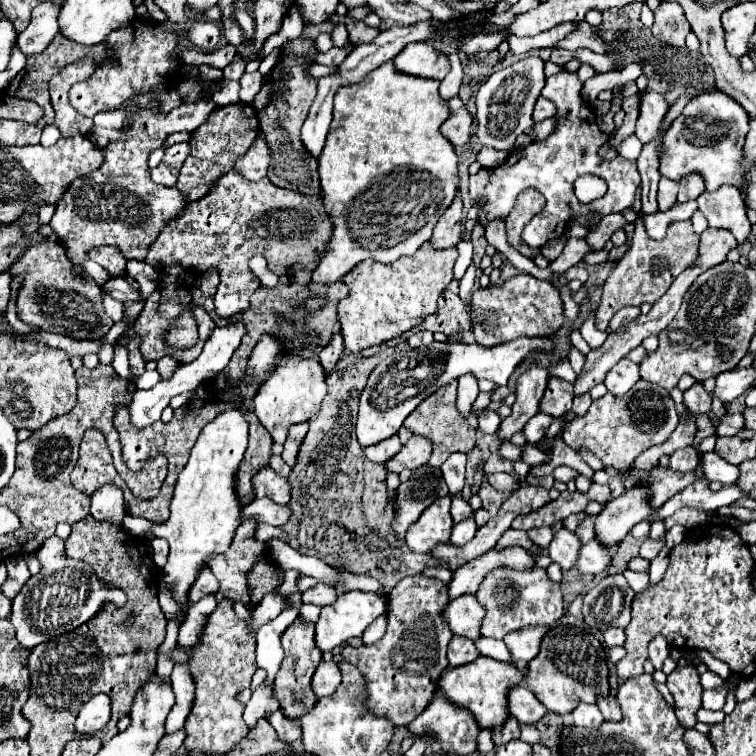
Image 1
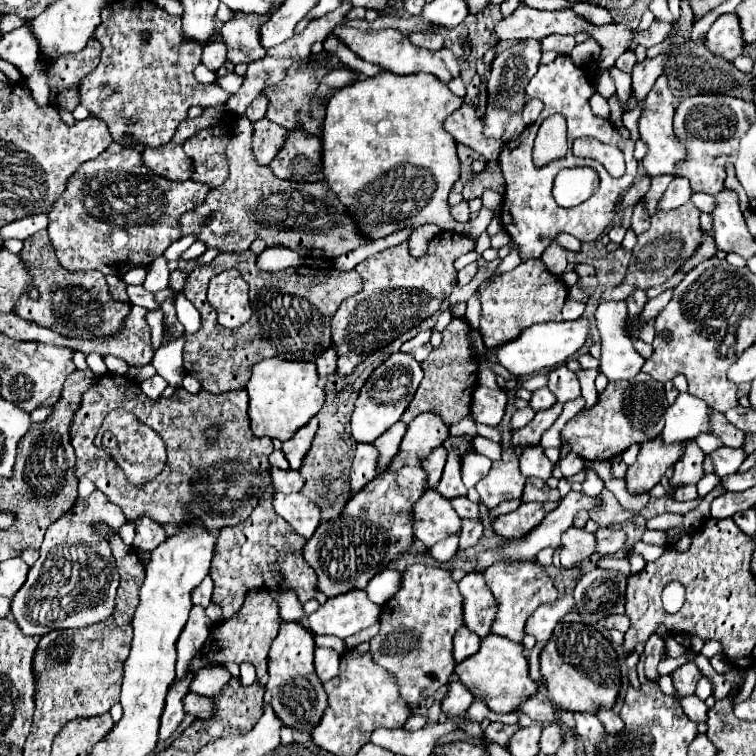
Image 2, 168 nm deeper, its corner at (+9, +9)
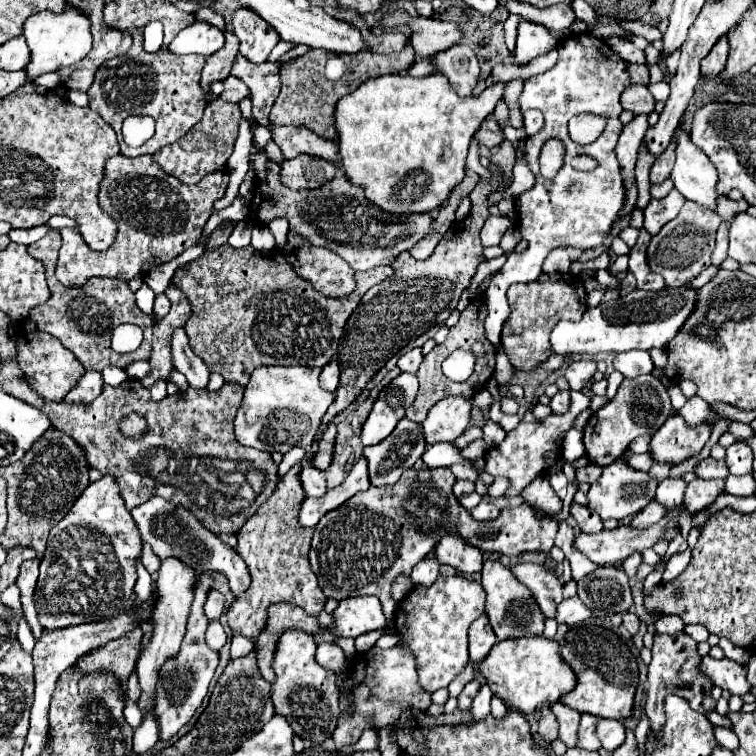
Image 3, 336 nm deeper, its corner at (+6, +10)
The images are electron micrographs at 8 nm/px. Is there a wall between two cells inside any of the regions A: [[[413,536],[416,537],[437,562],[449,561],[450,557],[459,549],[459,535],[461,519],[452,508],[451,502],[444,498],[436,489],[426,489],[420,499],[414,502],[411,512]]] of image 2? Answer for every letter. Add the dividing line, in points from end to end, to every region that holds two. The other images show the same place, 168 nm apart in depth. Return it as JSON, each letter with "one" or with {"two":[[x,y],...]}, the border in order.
{"A":{"two":[[458,535],[450,534],[434,543],[428,549]]}}

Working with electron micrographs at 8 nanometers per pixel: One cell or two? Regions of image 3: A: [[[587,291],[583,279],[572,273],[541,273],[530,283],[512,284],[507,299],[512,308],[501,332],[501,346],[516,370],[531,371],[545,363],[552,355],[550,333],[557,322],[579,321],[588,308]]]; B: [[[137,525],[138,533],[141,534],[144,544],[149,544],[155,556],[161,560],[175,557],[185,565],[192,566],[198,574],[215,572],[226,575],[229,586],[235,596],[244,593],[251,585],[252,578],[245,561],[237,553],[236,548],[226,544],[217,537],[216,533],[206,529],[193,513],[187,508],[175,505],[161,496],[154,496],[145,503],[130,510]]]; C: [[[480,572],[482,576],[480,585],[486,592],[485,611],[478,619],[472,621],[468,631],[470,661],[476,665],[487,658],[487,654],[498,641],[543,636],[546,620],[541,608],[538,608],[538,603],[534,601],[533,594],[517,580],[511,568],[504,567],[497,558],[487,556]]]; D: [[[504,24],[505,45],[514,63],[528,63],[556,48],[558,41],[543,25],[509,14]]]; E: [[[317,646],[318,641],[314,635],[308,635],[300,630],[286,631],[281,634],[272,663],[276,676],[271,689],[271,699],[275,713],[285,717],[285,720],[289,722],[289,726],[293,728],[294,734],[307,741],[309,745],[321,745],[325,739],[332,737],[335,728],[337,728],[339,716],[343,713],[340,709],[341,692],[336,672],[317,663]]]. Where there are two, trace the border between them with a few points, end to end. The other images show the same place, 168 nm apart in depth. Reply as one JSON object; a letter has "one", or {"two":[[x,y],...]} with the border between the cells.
{"A":"one","B":"one","C":{"two":[[484,611],[490,626],[498,640]]},"D":{"two":[[521,18],[518,22],[515,38],[516,45],[512,56]]},"E":"one"}

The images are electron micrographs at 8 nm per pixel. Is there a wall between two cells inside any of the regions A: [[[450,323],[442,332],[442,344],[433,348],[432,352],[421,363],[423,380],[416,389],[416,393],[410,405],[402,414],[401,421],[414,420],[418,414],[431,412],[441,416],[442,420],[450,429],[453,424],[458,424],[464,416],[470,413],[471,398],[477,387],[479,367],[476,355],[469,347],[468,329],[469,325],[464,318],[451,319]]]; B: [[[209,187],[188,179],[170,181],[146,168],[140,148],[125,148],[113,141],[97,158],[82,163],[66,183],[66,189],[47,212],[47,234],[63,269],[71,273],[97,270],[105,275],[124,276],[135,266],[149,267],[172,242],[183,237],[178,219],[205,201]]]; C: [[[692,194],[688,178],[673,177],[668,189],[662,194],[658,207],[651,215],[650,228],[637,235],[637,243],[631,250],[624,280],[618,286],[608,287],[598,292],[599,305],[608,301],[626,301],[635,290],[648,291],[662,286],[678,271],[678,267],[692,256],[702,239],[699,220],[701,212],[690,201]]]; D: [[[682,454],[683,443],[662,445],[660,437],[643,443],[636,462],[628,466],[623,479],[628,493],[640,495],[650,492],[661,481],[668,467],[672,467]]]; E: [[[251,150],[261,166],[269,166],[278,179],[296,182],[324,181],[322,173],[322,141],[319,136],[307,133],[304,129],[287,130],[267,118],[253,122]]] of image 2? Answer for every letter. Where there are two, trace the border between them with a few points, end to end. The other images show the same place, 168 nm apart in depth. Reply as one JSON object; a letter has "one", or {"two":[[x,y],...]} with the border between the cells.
{"A":"one","B":"one","C":{"two":[[689,201],[671,210],[657,208]]},"D":"one","E":{"two":[[287,130],[284,134],[284,143],[269,162],[269,165]]}}

